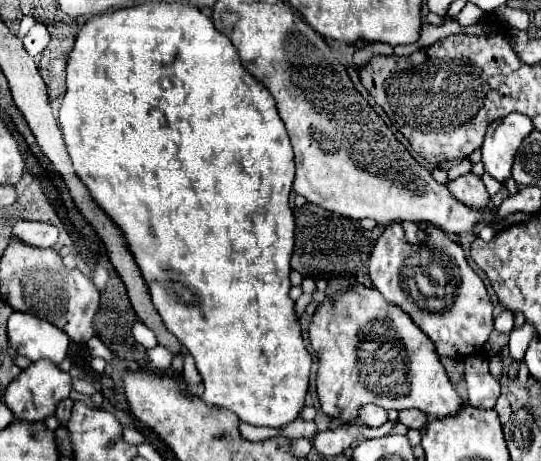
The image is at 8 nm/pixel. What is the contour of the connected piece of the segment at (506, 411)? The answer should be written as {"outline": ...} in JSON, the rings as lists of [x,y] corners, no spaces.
{"outline":[[[500,395],[500,397],[498,397],[498,401],[496,401],[494,409],[498,411],[498,415],[500,415],[500,423],[502,423],[502,425],[512,417],[512,407],[510,407],[510,403],[508,403],[508,399],[506,399],[504,395]]]}

